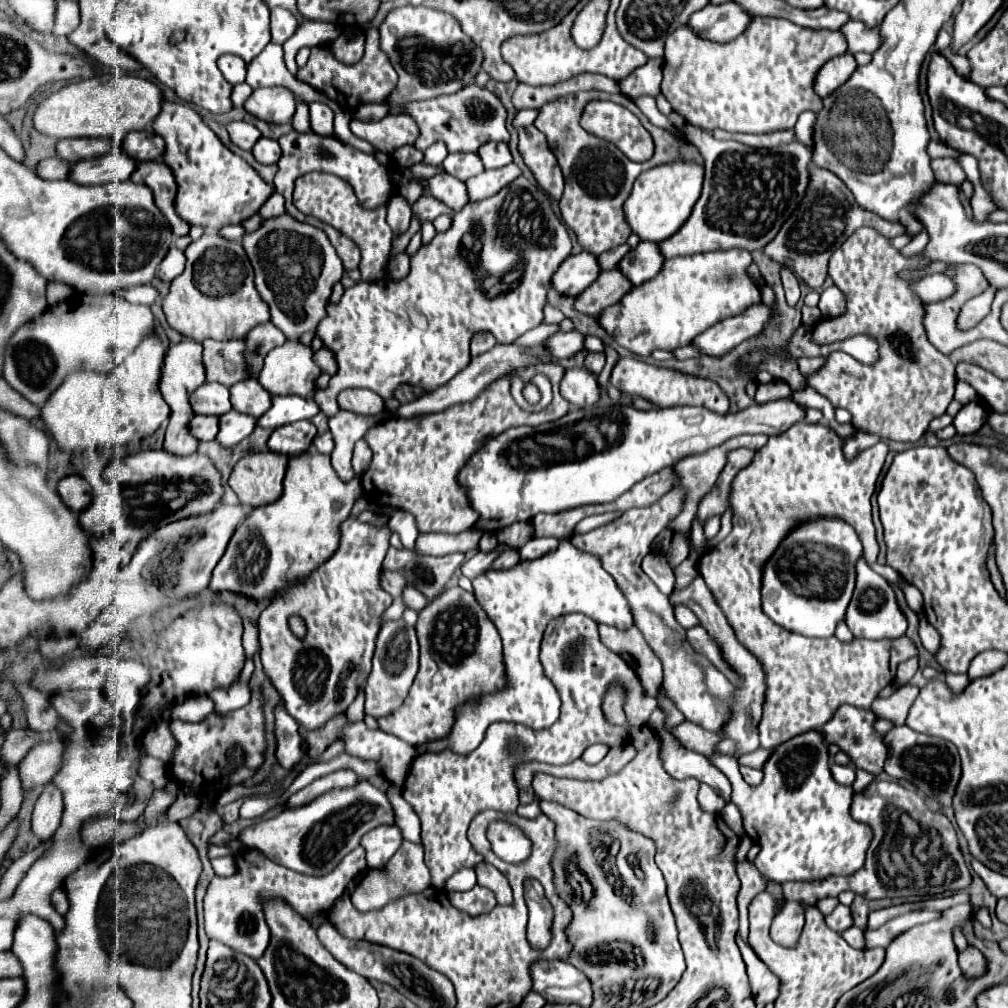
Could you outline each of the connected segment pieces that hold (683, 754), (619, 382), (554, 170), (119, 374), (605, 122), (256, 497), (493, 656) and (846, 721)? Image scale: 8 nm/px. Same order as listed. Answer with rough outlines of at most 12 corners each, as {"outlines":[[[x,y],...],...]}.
{"outlines":[[[666,728],[662,760],[682,780],[700,778],[730,802],[730,780]],[[620,358],[610,384],[668,406],[728,412],[724,390],[702,376]],[[534,126],[518,132],[518,150],[536,182],[560,200],[564,176]],[[150,336],[112,374],[70,374],[42,406],[64,452],[152,436],[170,408]],[[589,102],[580,125],[632,162],[654,154],[650,132],[630,110]],[[244,456],[228,486],[244,506],[266,506],[282,496],[288,456]],[[474,594],[418,612],[420,670],[378,728],[418,748],[456,708],[506,688],[496,626]],[[842,704],[820,730],[854,768],[878,776],[888,750],[876,716]]]}

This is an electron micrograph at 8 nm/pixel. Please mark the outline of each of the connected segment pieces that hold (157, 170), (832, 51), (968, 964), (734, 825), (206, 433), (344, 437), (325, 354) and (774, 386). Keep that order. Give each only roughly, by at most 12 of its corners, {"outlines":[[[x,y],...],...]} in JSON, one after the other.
{"outlines":[[[158,160],[142,162],[130,176],[146,184],[156,206],[170,220],[174,236],[190,226],[172,208],[176,182],[172,170]],[[754,16],[738,40],[666,38],[688,124],[766,134],[818,112],[840,32]],[[976,948],[958,954],[962,974],[970,980],[988,972],[986,956]],[[732,802],[724,806],[722,818],[735,833],[745,834],[740,812]],[[192,416],[190,434],[200,442],[214,440],[216,416]],[[338,410],[328,420],[336,448],[332,466],[341,480],[357,476],[350,464],[356,440],[364,438],[376,416]],[[328,348],[314,352],[314,362],[328,372],[336,374],[336,360]],[[782,380],[758,384],[756,402],[786,398],[792,390]]]}

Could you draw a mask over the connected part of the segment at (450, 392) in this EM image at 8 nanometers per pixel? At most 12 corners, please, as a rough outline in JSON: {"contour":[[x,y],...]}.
{"contour":[[496,344],[394,416],[414,418],[474,400],[496,378],[536,364],[526,348]]}

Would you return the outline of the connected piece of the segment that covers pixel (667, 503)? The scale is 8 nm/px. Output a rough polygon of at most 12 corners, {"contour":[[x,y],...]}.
{"contour":[[682,492],[574,536],[630,604],[662,662],[664,694],[720,732],[732,686],[692,650],[640,568]]}

